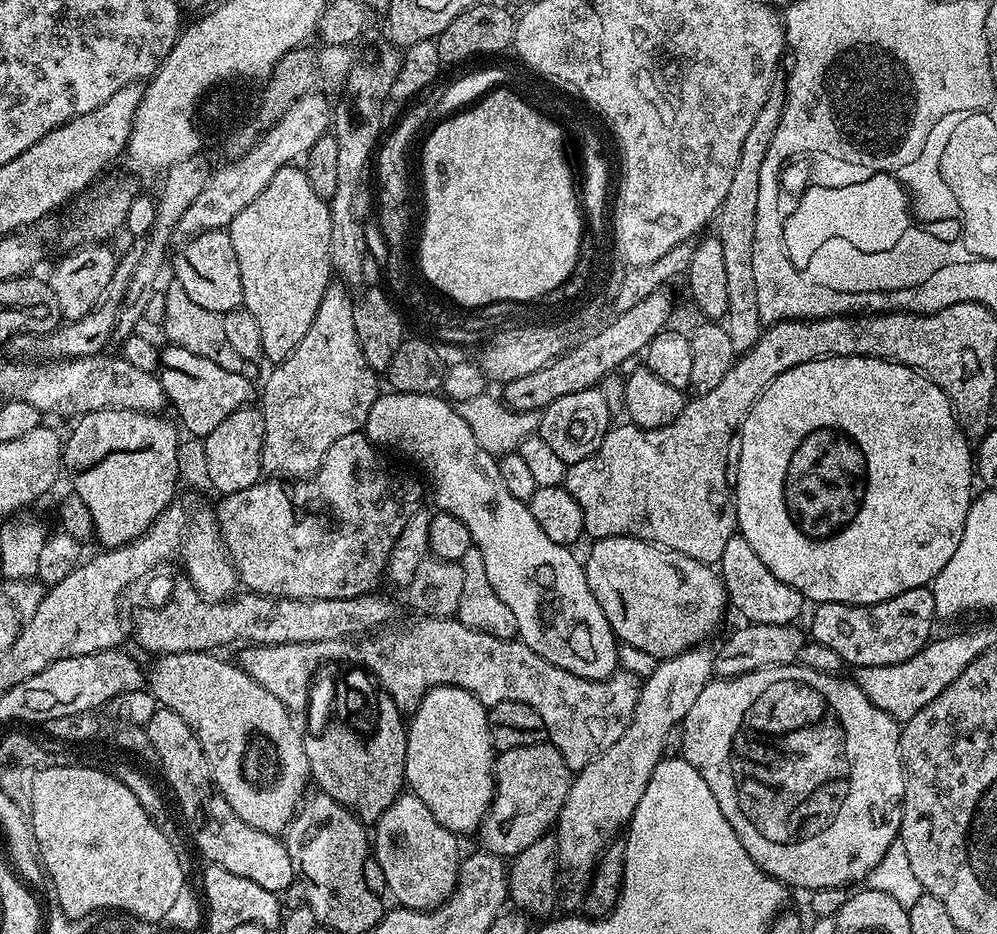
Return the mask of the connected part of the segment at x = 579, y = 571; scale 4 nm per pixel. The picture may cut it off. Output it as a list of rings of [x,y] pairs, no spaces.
[[[385,391],[377,396],[374,406],[370,406],[370,414],[362,431],[381,449],[393,448],[396,452],[405,452],[410,459],[417,460],[424,467],[436,491],[435,507],[439,511],[454,514],[454,518],[465,523],[466,530],[470,530],[473,545],[482,554],[482,562],[486,562],[486,578],[490,578],[494,594],[498,594],[498,598],[510,606],[514,622],[518,622],[519,639],[530,646],[534,654],[587,680],[607,680],[617,671],[618,641],[606,614],[602,614],[602,606],[598,606],[598,598],[594,598],[586,582],[581,557],[576,557],[571,547],[546,538],[542,526],[534,522],[534,514],[530,514],[527,503],[514,498],[514,494],[506,490],[506,482],[502,482],[500,477],[497,457],[478,444],[470,426],[443,395]]]

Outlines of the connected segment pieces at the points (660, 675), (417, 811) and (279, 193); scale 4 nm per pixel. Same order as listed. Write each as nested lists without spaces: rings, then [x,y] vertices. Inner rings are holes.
[[[708,646],[687,648],[682,654],[672,656],[668,660],[659,661],[654,670],[640,685],[640,697],[634,706],[634,714],[630,726],[601,756],[594,758],[586,767],[575,773],[570,790],[566,794],[566,802],[560,811],[560,819],[554,825],[556,850],[561,865],[568,868],[576,876],[591,877],[592,869],[600,861],[604,849],[617,839],[616,832],[623,833],[632,820],[634,810],[638,810],[638,802],[642,802],[642,793],[654,774],[654,770],[665,755],[664,743],[668,740],[668,731],[683,721],[685,714],[694,706],[698,694],[707,686],[714,676],[714,652]]]
[[[401,794],[397,796],[396,801],[386,809],[381,816],[374,822],[376,828],[376,836],[374,832],[374,839],[370,844],[370,852],[374,859],[378,862],[378,866],[382,866],[382,874],[386,874],[386,886],[390,896],[396,899],[395,903],[402,908],[423,908],[425,910],[436,908],[439,904],[444,903],[452,897],[452,892],[456,888],[456,879],[460,873],[460,862],[462,859],[461,853],[456,853],[456,840],[458,840],[457,833],[451,832],[446,826],[442,826],[442,822],[438,822],[434,818],[434,814],[430,814],[430,810],[426,810],[426,802],[422,802],[418,797],[411,794]]]
[[[289,166],[278,170],[278,174],[270,178],[270,186],[266,186],[266,190],[262,190],[262,194],[258,194],[258,198],[242,210],[242,214],[232,219],[226,231],[234,242],[234,254],[238,254],[243,307],[254,314],[254,322],[258,322],[258,331],[262,334],[264,360],[282,361],[296,349],[302,338],[306,338],[306,330],[310,330],[310,322],[314,322],[314,314],[318,314],[318,302],[322,302],[322,294],[334,276],[330,256],[329,201],[314,194],[303,167]]]

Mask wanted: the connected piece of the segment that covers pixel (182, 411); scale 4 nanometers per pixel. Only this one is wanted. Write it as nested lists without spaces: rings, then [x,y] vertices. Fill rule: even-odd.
[[[165,347],[160,354],[158,375],[162,390],[168,395],[168,404],[176,407],[176,412],[180,415],[179,423],[182,428],[184,423],[185,430],[197,438],[210,435],[214,426],[224,421],[235,408],[247,408],[253,403],[252,384],[244,372],[222,370],[218,362],[210,362],[210,358],[190,354],[190,350]]]

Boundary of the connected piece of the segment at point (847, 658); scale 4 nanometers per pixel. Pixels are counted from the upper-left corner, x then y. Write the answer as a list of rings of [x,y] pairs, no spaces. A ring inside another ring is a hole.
[[[925,586],[906,590],[889,600],[883,600],[877,604],[816,604],[816,613],[812,616],[811,639],[822,642],[822,646],[830,646],[835,650],[838,658],[842,658],[845,665],[853,669],[865,668],[866,666],[890,666],[898,662],[906,662],[906,658],[914,658],[933,639],[932,623],[937,623],[938,617],[934,606],[934,594],[931,587]]]

